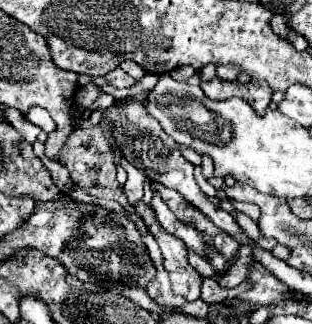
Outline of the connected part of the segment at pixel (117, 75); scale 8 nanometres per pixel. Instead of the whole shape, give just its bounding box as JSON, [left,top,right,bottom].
[105,67,136,89]

